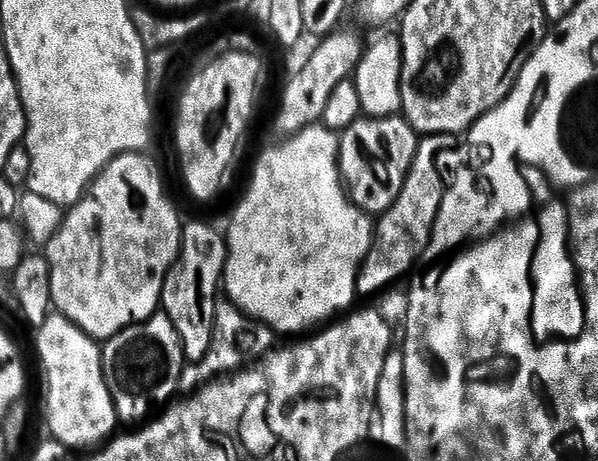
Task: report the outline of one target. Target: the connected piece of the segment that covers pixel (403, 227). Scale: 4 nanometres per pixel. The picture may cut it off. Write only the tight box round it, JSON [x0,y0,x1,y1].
[358,136,456,297]

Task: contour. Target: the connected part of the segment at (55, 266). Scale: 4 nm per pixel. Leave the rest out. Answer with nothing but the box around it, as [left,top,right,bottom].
[46,152,182,342]

